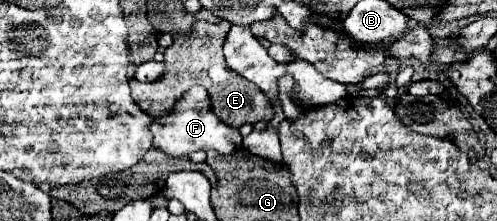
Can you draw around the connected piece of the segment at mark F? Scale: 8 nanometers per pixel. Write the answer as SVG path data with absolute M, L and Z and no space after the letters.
M200 85L193 86L181 97L181 101L175 105L175 113L171 113L169 117L154 119L149 129L153 136L153 147L171 155L171 157L189 155L197 149L203 149L203 151L213 149L213 151L219 151L223 155L229 155L235 149L239 149L241 141L243 141L239 129L225 125L209 111L207 91Z

